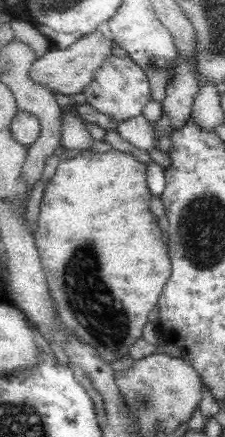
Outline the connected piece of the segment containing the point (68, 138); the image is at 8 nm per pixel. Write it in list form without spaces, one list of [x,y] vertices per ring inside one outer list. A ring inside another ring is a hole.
[[[62,108],[62,128],[60,128],[60,147],[66,150],[80,150],[84,153],[91,150],[96,140],[92,139],[90,133],[86,130],[86,122],[77,114],[74,115],[65,108]]]

